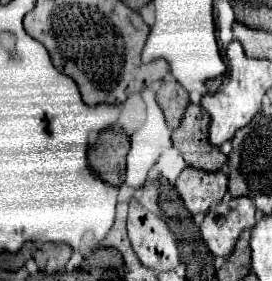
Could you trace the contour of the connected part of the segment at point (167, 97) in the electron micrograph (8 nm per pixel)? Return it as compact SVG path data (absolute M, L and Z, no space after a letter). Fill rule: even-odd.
M162 81L158 93L156 93L158 105L166 117L166 123L170 129L176 129L184 117L184 111L190 103L188 91L178 85L176 81Z

